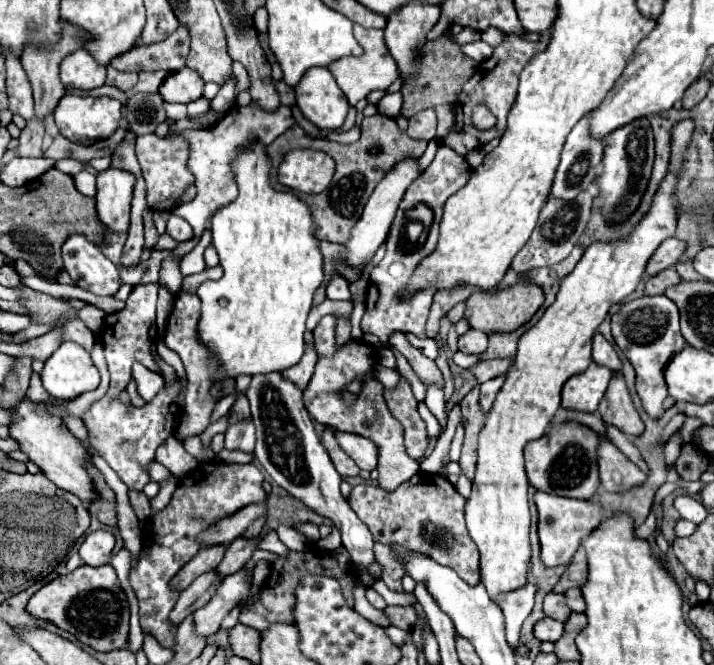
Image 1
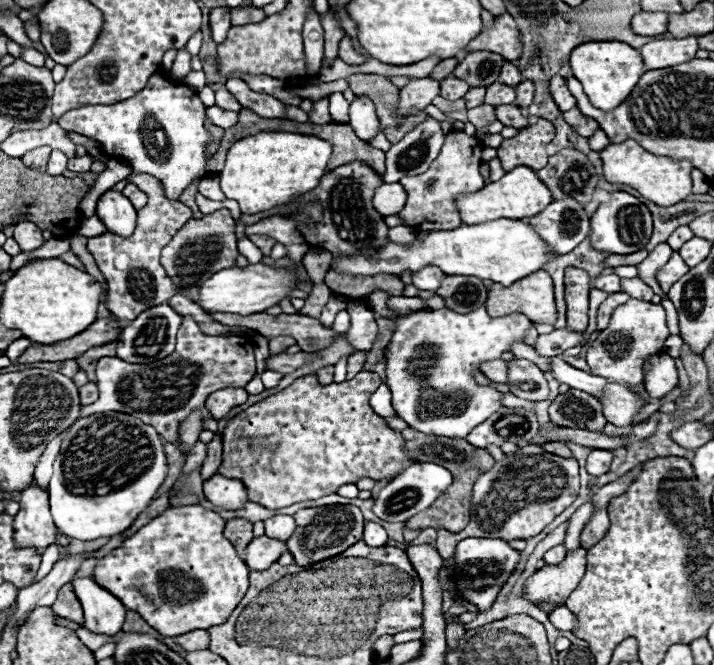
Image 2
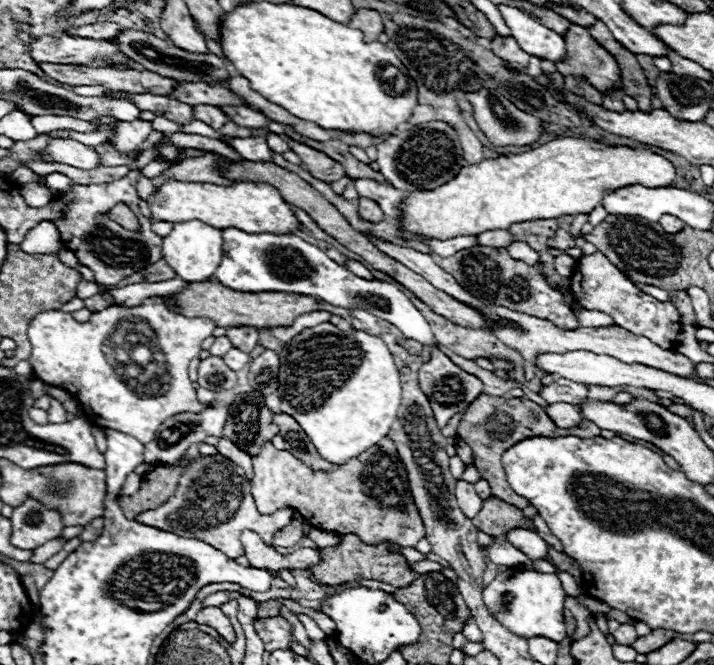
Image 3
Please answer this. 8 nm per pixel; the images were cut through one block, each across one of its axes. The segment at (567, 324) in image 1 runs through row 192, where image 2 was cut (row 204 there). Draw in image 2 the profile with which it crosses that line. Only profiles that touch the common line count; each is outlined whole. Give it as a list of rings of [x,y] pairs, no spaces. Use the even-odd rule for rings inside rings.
[[[626,140],[622,144],[608,144],[600,152],[600,158],[602,158],[602,168],[604,168],[604,178],[610,184],[632,186],[656,206],[674,206],[692,194],[692,178],[690,178],[692,164],[690,162],[686,160],[672,162],[670,158],[654,156],[646,152],[636,140]]]

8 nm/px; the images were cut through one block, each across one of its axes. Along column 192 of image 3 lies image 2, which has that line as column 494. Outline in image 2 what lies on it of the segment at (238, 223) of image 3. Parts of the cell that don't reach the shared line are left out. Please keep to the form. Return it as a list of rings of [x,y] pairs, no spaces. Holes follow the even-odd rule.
[[[516,166],[514,170],[506,172],[502,180],[486,184],[478,192],[456,196],[456,208],[460,212],[462,224],[480,224],[480,222],[498,220],[498,218],[524,220],[524,218],[536,216],[536,212],[542,212],[550,202],[552,202],[550,190],[544,186],[544,182],[538,180],[536,172],[526,166]]]

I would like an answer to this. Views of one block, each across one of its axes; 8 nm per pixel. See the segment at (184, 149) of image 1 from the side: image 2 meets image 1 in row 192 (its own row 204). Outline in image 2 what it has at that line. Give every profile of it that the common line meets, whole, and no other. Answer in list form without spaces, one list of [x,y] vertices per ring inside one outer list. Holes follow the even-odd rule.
[[[130,174],[128,182],[136,184],[140,190],[148,194],[148,204],[138,210],[136,230],[132,236],[122,238],[112,232],[104,232],[88,240],[88,252],[94,256],[98,270],[106,278],[106,308],[118,320],[134,320],[140,312],[154,308],[158,304],[166,304],[174,294],[176,288],[172,280],[166,276],[164,268],[160,266],[160,250],[170,242],[170,238],[190,220],[192,212],[178,200],[164,198],[164,190],[154,176],[148,174]]]

